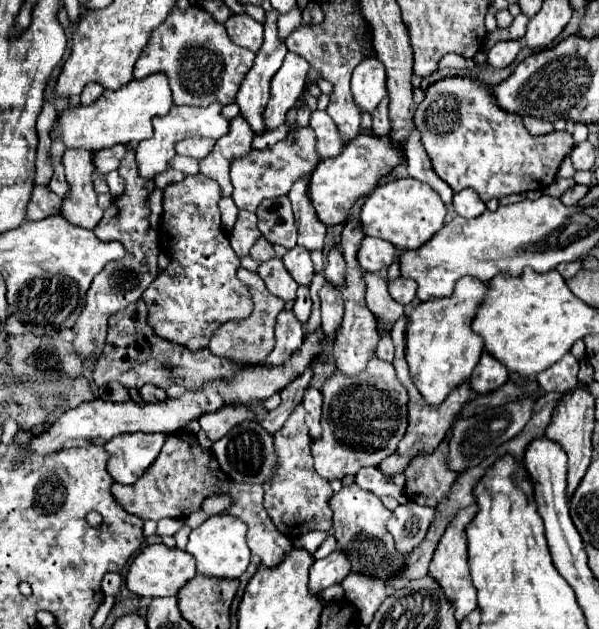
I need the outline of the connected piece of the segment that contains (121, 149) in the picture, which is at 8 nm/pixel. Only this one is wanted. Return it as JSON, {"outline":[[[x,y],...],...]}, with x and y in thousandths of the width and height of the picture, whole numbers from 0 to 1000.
{"outline":[[[189,231],[182,237],[169,237],[162,246],[155,246],[155,259],[159,259],[155,288],[159,288],[159,304],[162,307],[182,307],[182,297],[175,294],[172,278],[199,266],[212,237],[219,237],[219,231]]]}

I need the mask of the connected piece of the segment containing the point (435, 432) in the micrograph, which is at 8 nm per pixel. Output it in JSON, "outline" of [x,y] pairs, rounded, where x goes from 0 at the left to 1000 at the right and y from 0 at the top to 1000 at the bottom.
{"outline":[[[673,501],[673,504],[663,510],[663,517],[656,517],[653,536],[656,536],[656,548],[659,548],[656,583],[659,583],[659,590],[663,590],[663,603],[669,606],[669,612],[673,612],[673,615],[679,618],[679,625],[683,625],[683,641],[679,641],[683,679],[679,679],[679,685],[676,685],[676,695],[669,698],[663,717],[659,717],[656,723],[649,723],[649,727],[633,739],[633,746],[636,746],[639,752],[673,752],[676,739],[679,739],[696,720],[720,720],[720,717],[736,704],[736,698],[743,695],[743,688],[746,688],[750,676],[756,672],[760,660],[763,660],[763,657],[770,653],[770,647],[783,638],[783,628],[786,628],[786,622],[790,622],[786,612],[783,612],[783,606],[776,606],[776,609],[770,609],[766,615],[760,615],[733,647],[716,644],[716,641],[706,634],[706,628],[699,625],[699,618],[693,615],[693,609],[689,609],[689,603],[686,603],[686,596],[683,596],[683,587],[679,587],[679,574],[676,574],[676,520],[679,520],[679,504]]]}

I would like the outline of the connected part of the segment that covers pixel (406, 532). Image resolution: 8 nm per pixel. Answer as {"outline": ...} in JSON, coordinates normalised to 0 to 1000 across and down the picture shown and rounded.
{"outline":[[[689,800],[666,803],[656,812],[656,822],[646,828],[646,841],[659,857],[663,873],[686,879],[706,857],[730,819],[723,806],[703,806]]]}

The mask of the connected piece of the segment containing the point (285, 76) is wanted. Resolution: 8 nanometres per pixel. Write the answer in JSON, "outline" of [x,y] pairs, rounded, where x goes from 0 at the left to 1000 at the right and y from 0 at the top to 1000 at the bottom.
{"outline":[[[479,84],[469,110],[452,126],[452,157],[442,173],[446,205],[459,205],[476,196],[476,180],[496,164],[509,141],[516,100],[499,84]]]}

